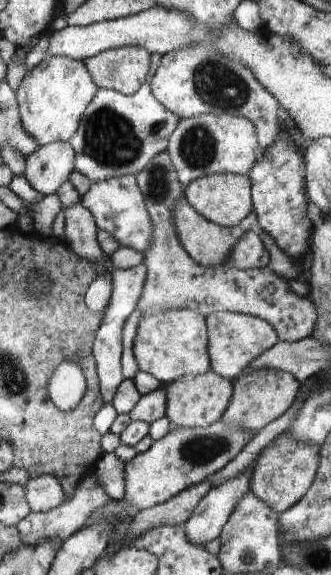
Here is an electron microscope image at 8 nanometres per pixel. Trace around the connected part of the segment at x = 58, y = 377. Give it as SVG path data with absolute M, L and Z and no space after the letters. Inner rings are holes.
M66 360L61 363L49 381L49 394L63 412L72 412L88 392L88 383L81 366Z

